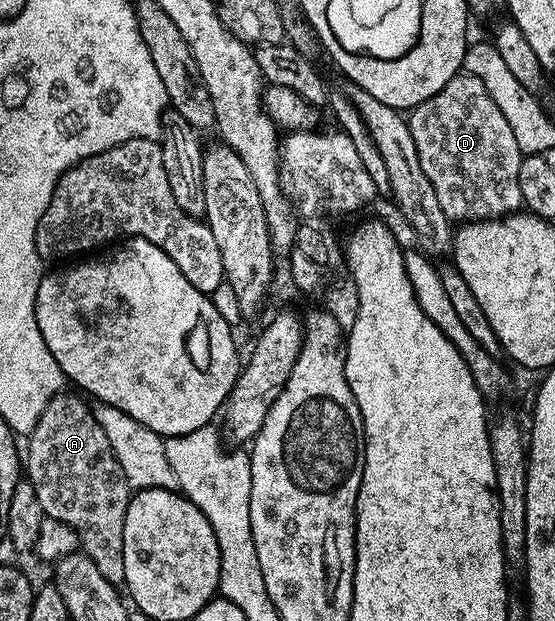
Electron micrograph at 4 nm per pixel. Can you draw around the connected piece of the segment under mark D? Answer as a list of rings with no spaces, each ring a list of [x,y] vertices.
[[[467,73],[455,75],[446,81],[446,85],[442,85],[438,93],[434,93],[434,97],[411,108],[407,121],[414,137],[414,149],[418,149],[418,162],[426,172],[426,177],[430,177],[434,193],[438,193],[438,205],[442,205],[442,213],[446,213],[453,224],[502,219],[524,207],[522,185],[518,185],[518,169],[522,158],[518,140],[506,117],[502,117],[502,109],[494,105],[494,97],[486,93],[486,85],[482,85],[478,77]]]

